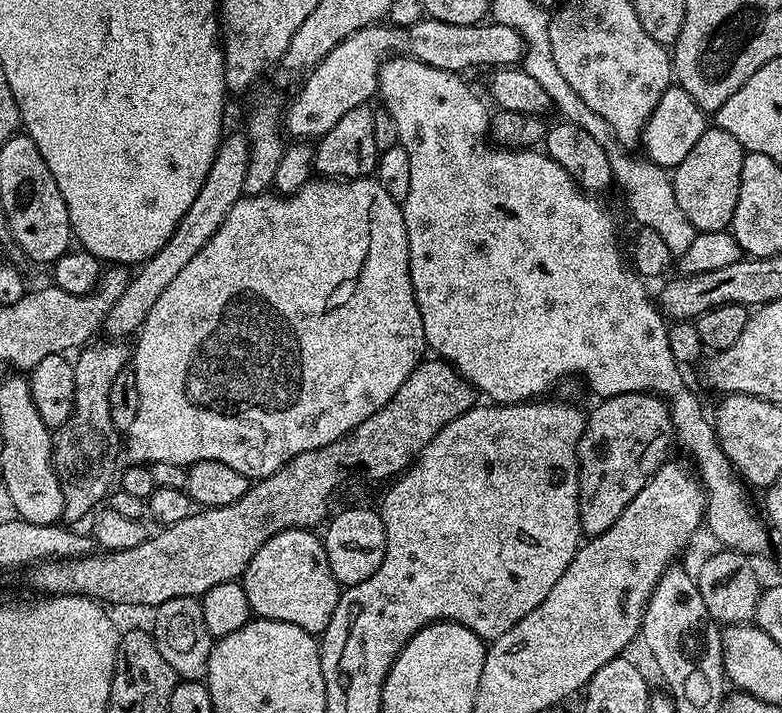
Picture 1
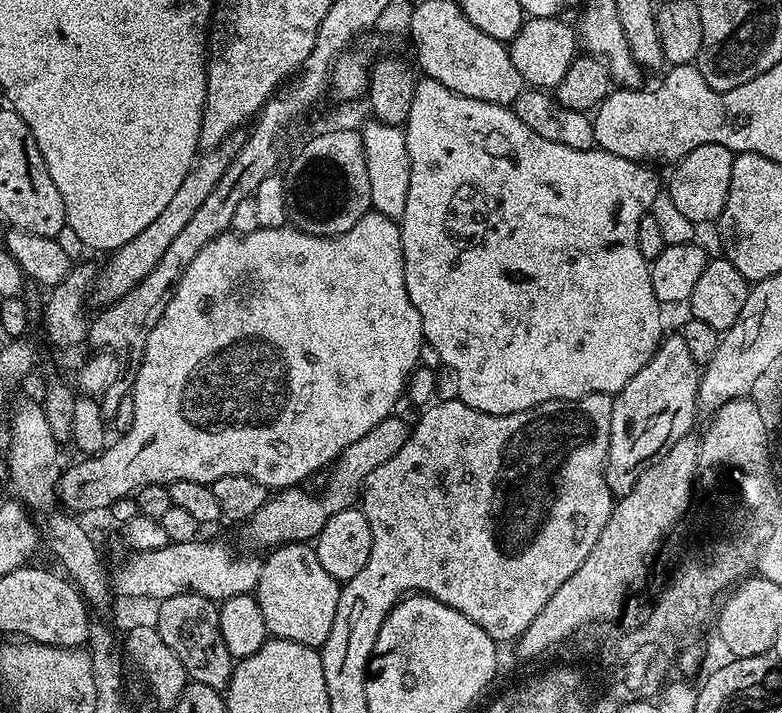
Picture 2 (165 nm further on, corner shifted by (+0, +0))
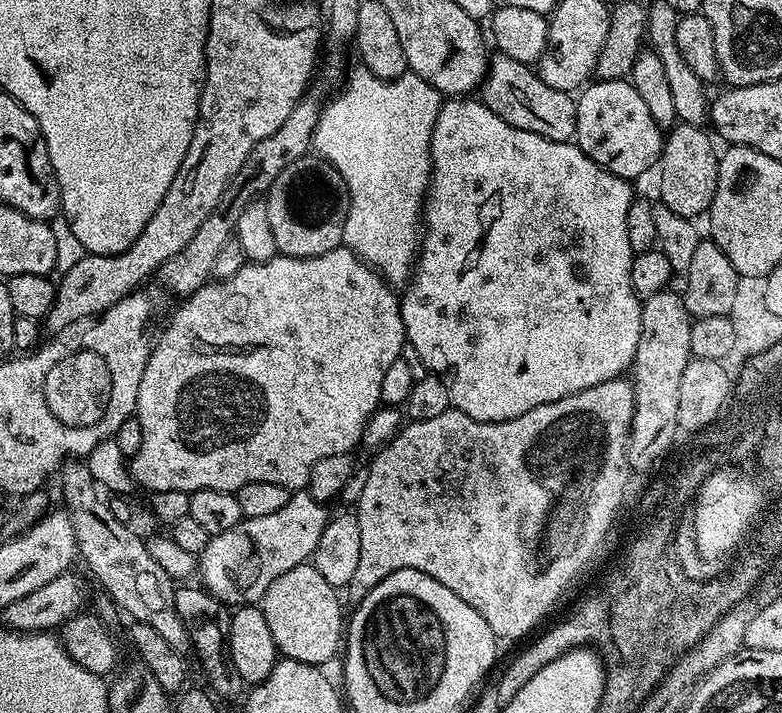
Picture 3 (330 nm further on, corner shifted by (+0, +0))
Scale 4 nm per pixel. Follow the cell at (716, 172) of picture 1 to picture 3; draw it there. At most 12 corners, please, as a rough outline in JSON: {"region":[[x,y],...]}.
{"region":[[677,123],[658,161],[659,203],[703,217],[718,186],[713,137]]}

